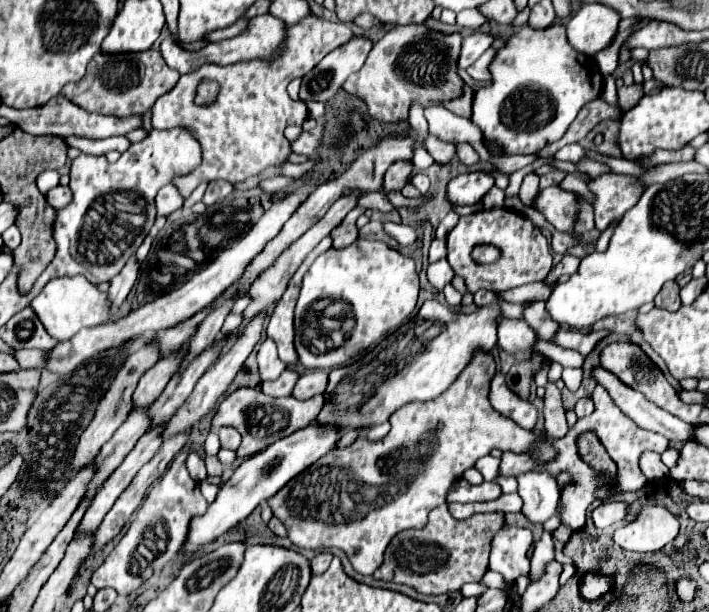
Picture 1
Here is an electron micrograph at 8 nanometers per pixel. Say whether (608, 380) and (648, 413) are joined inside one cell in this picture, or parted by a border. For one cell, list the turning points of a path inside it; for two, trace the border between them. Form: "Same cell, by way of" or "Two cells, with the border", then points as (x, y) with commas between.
Same cell, by way of (630, 400)

